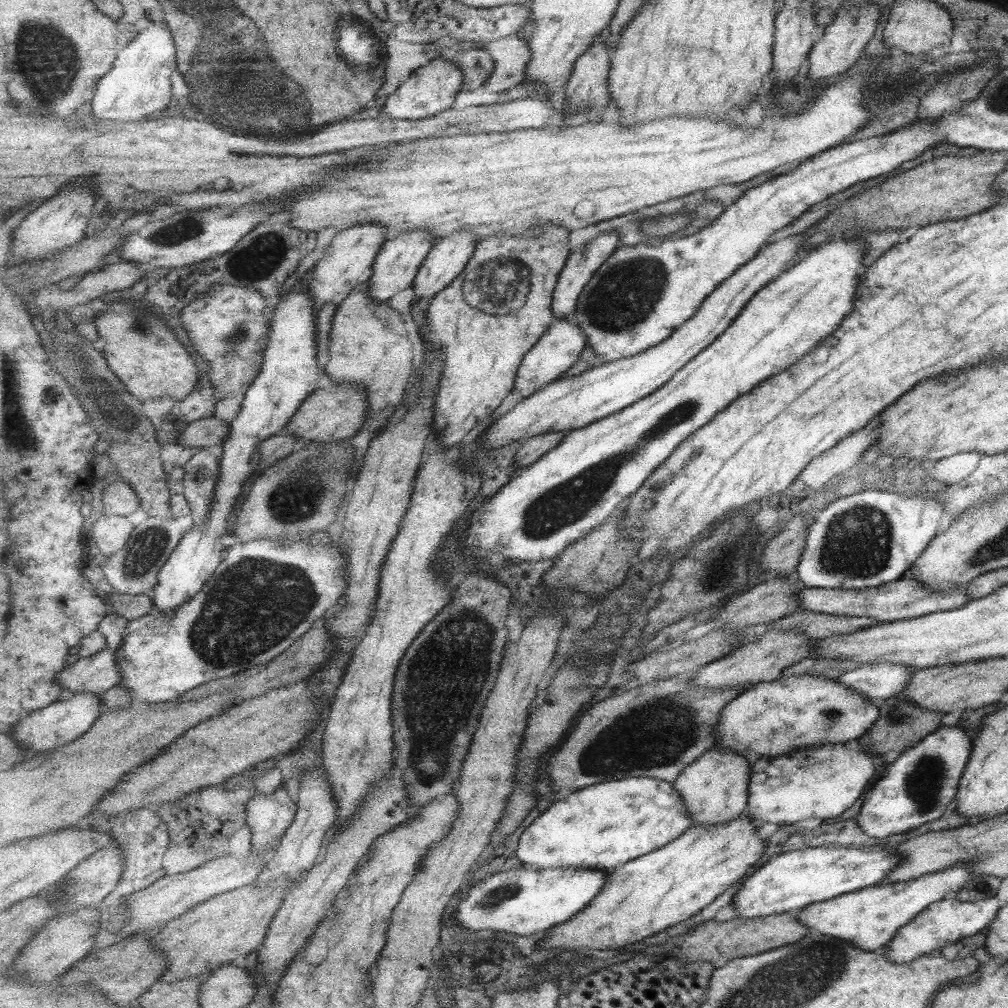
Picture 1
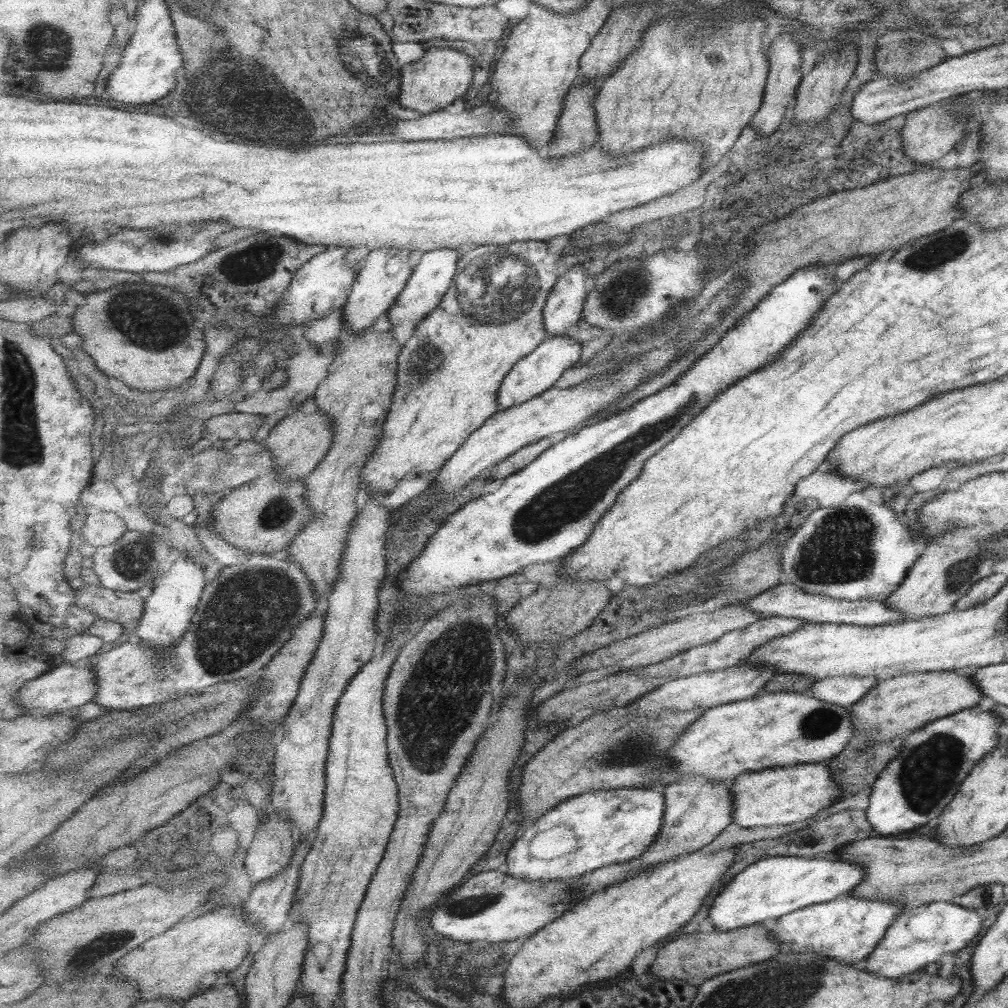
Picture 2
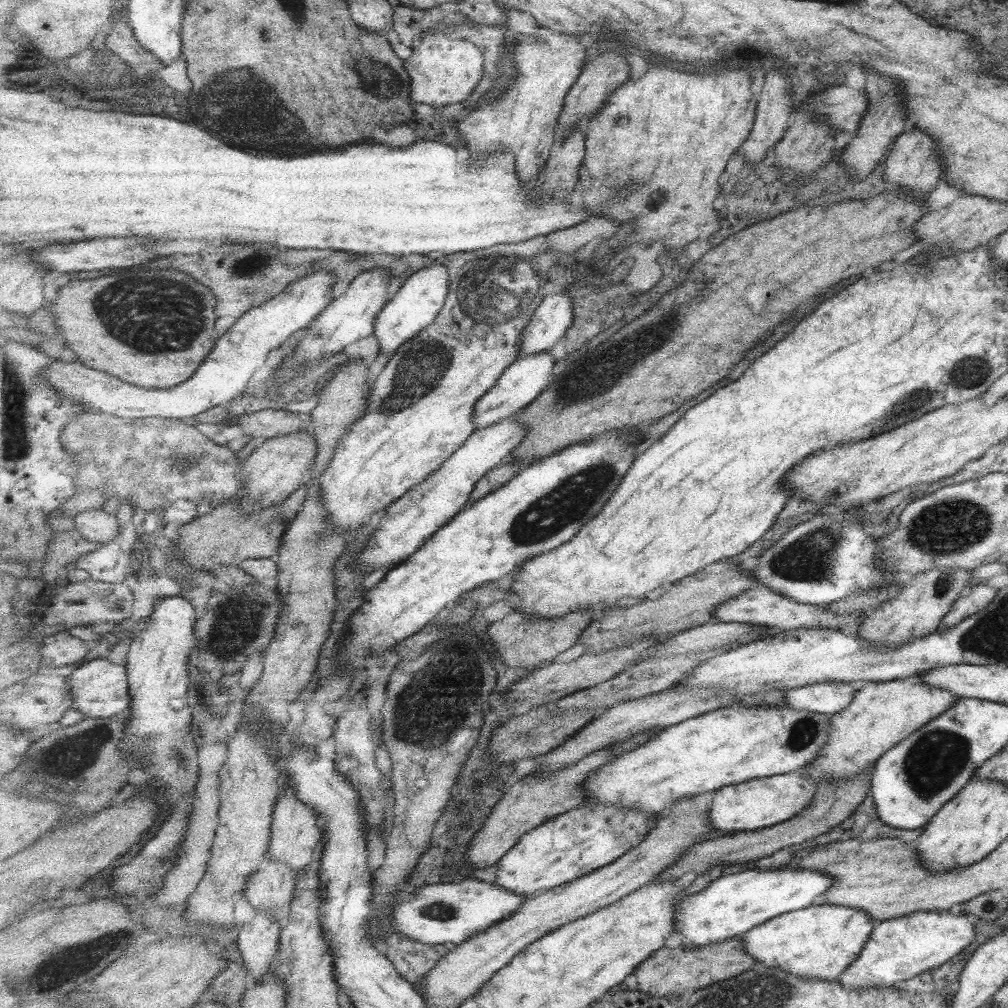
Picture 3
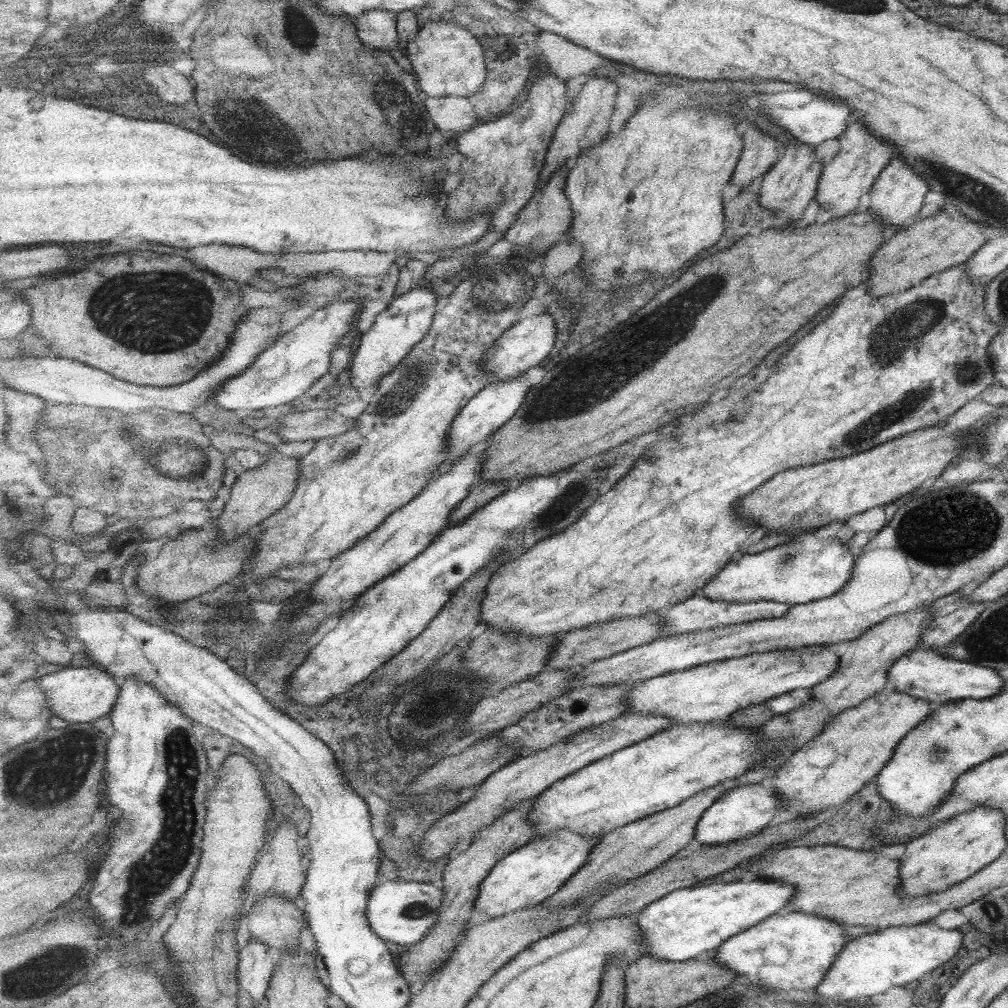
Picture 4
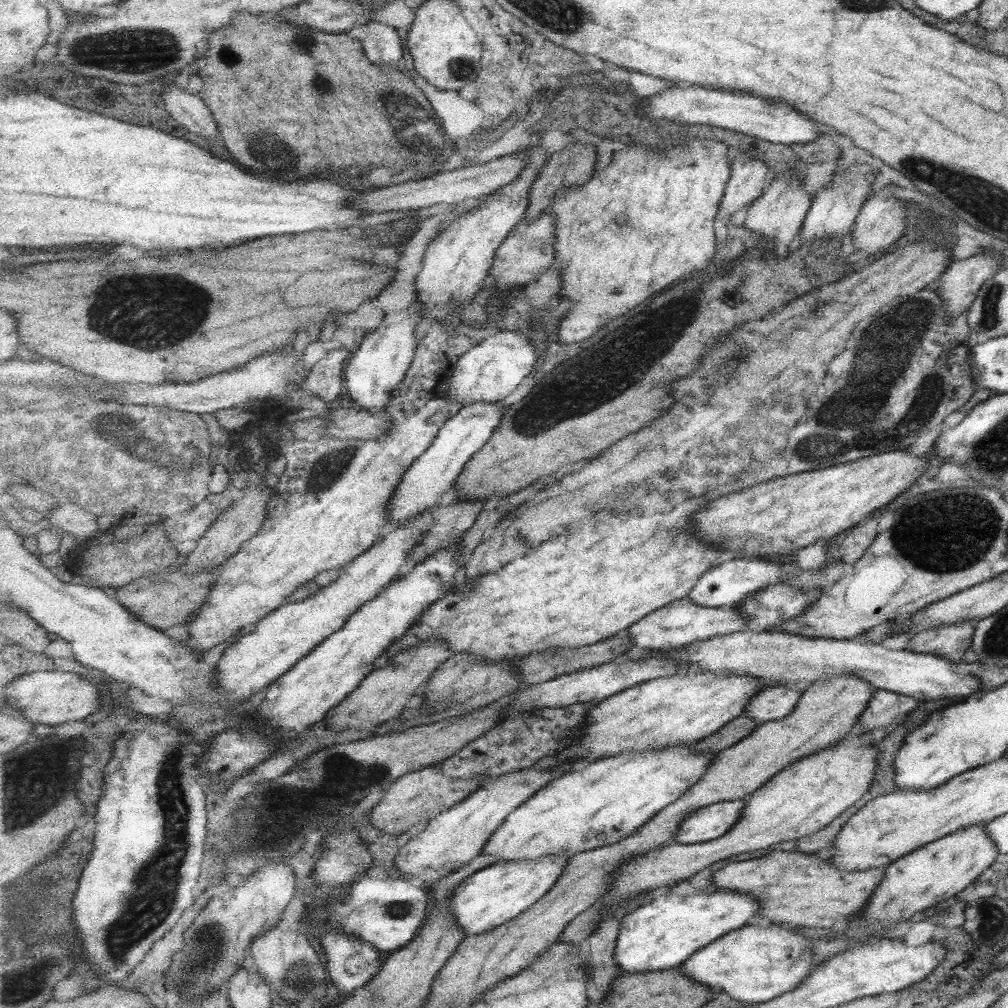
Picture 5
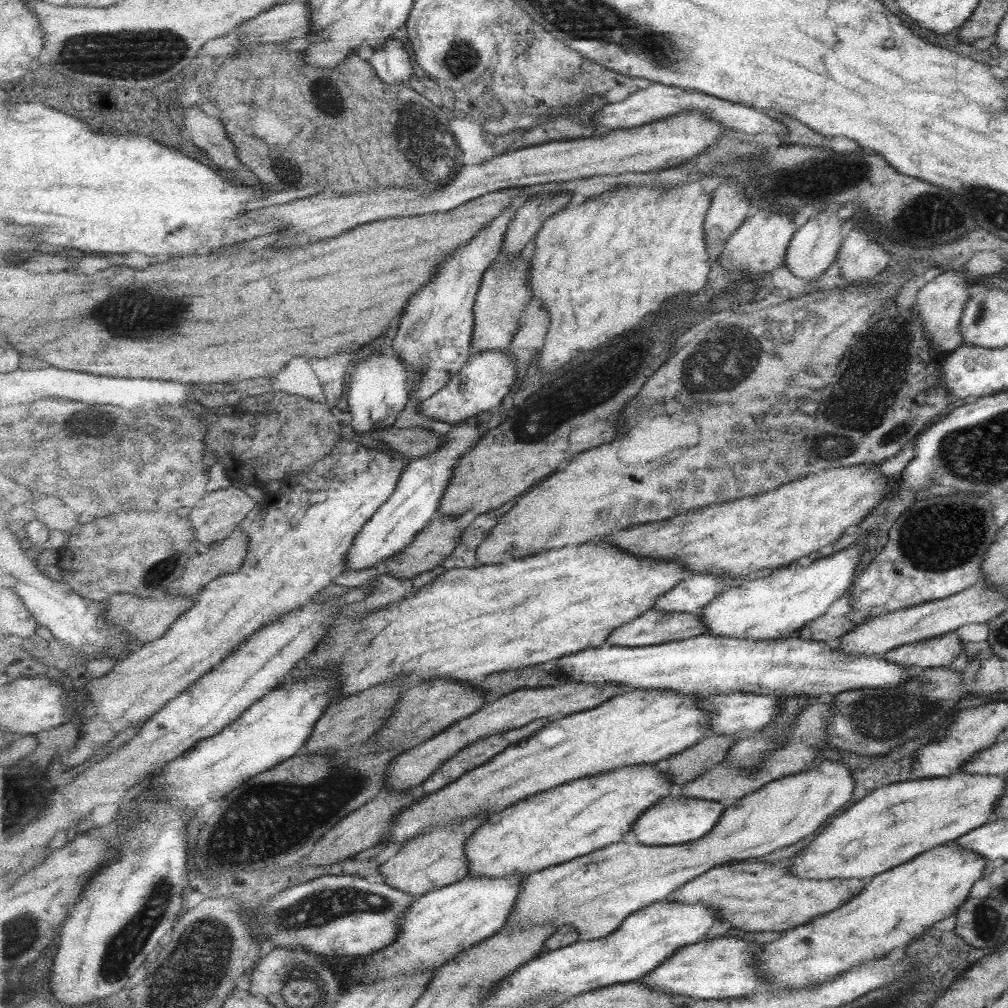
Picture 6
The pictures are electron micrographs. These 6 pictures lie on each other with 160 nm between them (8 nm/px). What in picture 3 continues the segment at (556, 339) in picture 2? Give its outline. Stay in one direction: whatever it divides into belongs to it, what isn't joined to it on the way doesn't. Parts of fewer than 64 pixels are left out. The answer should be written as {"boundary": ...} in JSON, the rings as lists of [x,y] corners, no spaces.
{"boundary":[[[548,351],[521,357],[515,361],[509,369],[499,378],[494,388],[485,394],[477,404],[477,417],[474,418],[476,427],[487,428],[497,424],[515,413],[533,404],[539,396],[551,386],[553,378],[553,368],[555,368],[555,358]]]}

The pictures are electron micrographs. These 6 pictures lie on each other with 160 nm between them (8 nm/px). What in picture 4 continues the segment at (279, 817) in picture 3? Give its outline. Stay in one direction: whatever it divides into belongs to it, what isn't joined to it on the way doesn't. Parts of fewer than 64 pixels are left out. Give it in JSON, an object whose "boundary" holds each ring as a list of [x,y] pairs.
{"boundary":[[[284,818],[279,826],[281,828],[277,830],[277,834],[269,838],[269,848],[265,848],[265,851],[260,854],[257,862],[255,862],[250,880],[246,884],[247,902],[243,906],[245,907],[244,914],[249,913],[253,903],[270,894],[280,894],[280,896],[291,900],[302,898],[302,890],[307,882],[307,871],[303,871],[303,868],[301,868],[303,856],[301,855],[299,842],[297,842],[299,840],[299,832],[295,828],[295,823],[288,818]]]}

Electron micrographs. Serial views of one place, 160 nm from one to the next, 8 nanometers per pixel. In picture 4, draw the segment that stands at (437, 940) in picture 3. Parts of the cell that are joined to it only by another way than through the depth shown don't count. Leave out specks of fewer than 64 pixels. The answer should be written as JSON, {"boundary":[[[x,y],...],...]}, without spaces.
{"boundary":[[[398,878],[387,880],[377,884],[370,892],[367,918],[370,919],[371,928],[386,941],[415,945],[438,924],[445,896],[445,890],[431,883],[403,881]]]}

